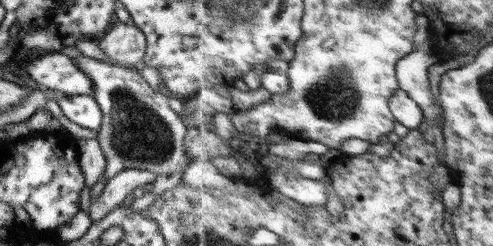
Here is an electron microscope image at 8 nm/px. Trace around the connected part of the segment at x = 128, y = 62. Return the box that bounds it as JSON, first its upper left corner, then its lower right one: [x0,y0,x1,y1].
[98,20,147,66]

